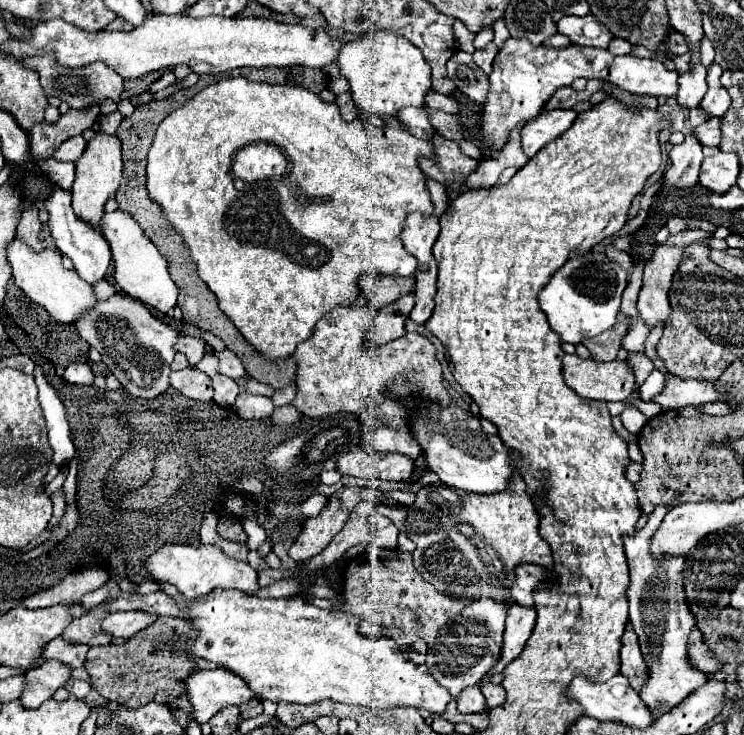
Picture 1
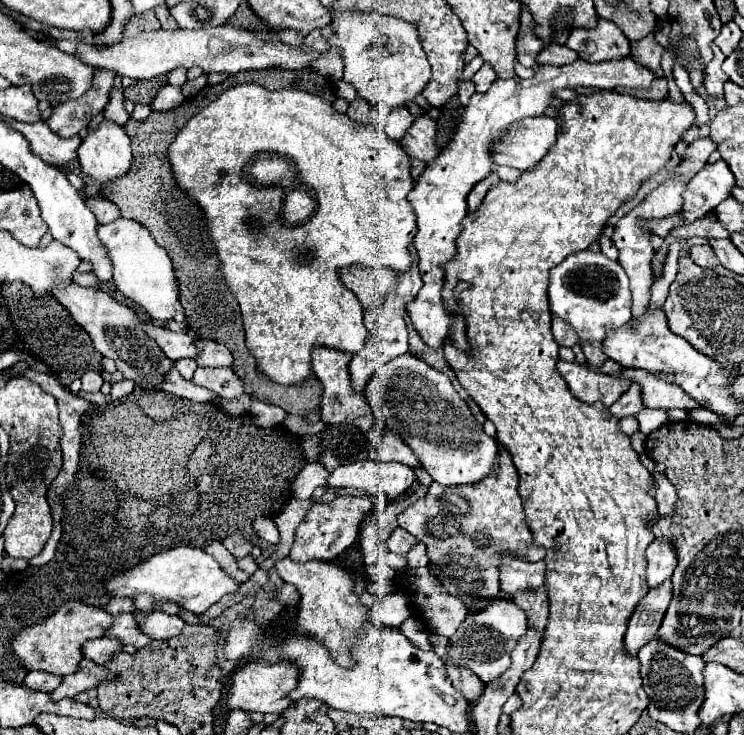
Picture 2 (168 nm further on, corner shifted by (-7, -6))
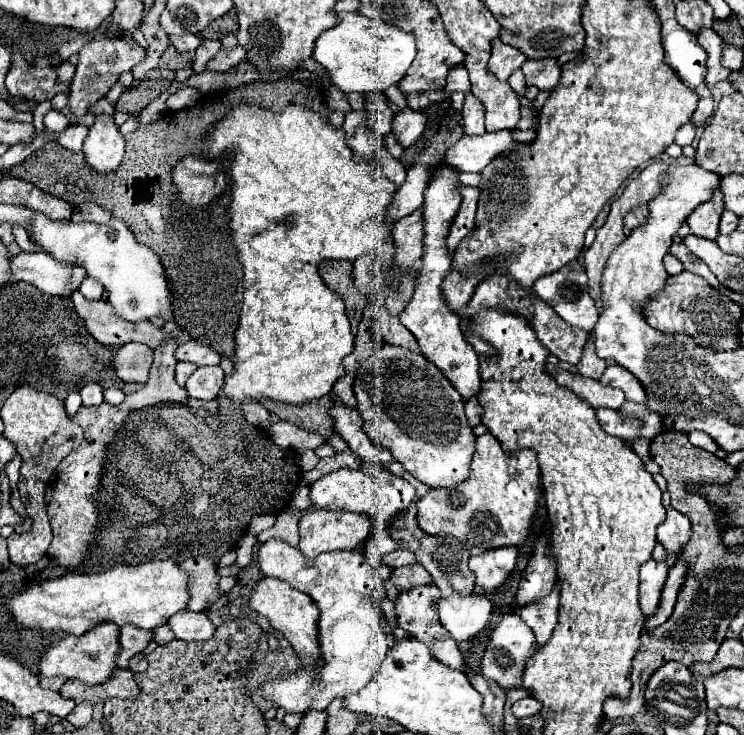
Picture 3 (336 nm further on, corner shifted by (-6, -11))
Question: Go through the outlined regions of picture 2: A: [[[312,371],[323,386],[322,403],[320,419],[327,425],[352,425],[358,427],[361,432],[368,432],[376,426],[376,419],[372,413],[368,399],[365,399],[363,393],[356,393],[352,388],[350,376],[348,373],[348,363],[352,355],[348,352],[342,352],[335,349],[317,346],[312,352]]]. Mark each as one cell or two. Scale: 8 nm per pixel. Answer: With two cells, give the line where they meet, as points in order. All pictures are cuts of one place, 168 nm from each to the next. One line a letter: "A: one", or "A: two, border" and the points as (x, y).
A: one

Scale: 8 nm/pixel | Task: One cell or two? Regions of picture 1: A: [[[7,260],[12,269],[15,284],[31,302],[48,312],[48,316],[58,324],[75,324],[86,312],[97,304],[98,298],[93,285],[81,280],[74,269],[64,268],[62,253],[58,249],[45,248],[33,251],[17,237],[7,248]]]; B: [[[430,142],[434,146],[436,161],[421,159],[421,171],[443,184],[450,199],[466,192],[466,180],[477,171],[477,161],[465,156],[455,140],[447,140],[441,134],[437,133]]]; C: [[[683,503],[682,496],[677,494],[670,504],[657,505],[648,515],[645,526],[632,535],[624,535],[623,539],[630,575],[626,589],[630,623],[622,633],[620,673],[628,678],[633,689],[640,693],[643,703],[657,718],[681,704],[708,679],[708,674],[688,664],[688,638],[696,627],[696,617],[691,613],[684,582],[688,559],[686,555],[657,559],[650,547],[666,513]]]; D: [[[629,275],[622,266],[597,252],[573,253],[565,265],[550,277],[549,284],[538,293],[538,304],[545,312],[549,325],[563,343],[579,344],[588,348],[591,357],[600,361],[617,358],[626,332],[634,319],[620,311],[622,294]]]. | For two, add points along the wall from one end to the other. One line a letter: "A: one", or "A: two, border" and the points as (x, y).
A: one
B: one
C: two, border (629, 626), (636, 633), (640, 652), (648, 669), (647, 679), (640, 692)
D: two, border (619, 310), (616, 313), (615, 322), (610, 327), (581, 341)

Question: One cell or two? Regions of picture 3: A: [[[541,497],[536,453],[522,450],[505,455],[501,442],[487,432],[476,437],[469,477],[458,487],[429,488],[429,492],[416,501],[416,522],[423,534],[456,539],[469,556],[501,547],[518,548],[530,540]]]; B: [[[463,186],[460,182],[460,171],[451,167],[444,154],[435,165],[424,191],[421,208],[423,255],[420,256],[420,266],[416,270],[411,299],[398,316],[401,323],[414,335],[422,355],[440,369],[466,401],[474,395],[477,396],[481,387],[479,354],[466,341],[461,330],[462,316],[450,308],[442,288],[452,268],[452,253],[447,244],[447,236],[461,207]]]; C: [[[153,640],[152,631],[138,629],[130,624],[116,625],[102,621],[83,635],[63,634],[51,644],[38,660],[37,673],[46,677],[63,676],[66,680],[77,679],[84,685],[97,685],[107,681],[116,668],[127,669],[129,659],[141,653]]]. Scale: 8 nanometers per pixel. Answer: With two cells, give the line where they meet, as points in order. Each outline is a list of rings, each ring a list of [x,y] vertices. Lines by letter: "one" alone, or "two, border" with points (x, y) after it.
A: one
B: one
C: two, border (120, 626), (118, 630), (118, 650), (113, 657), (117, 667)

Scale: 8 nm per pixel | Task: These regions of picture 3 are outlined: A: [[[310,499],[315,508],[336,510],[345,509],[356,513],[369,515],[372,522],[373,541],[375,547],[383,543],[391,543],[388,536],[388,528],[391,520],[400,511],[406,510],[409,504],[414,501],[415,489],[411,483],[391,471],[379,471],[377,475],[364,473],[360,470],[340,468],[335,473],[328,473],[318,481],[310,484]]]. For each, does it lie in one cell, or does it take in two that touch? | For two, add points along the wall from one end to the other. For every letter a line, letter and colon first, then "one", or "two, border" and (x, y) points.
A: one

